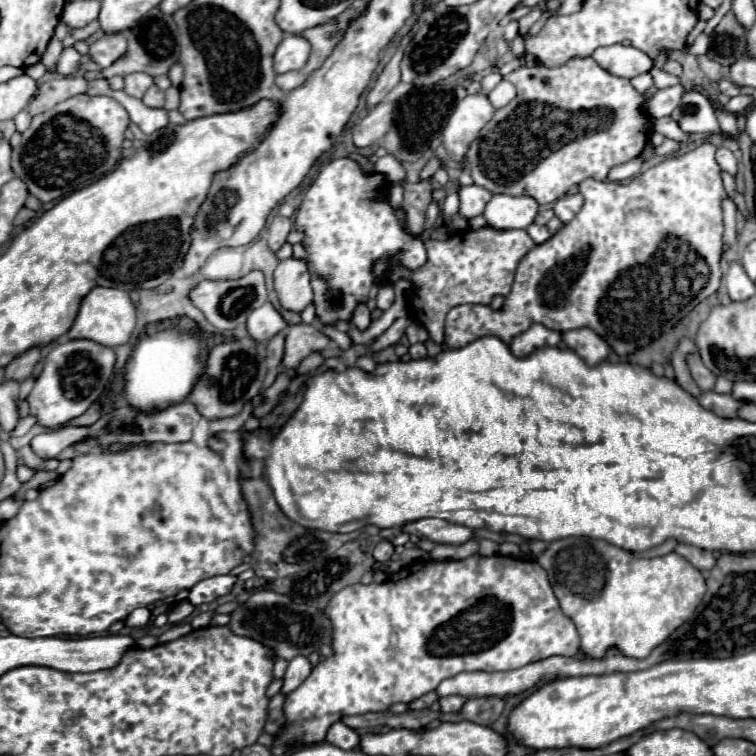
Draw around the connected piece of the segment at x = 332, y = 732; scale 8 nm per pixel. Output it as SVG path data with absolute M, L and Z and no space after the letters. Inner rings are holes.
M333 723L327 731L327 737L325 737L331 745L337 745L341 749L355 749L359 745L359 733L349 729L347 725L343 723Z

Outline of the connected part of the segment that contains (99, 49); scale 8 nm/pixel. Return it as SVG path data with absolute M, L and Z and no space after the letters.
M117 33L113 37L101 37L99 41L95 41L93 45L89 45L89 53L93 57L93 61L101 67L109 67L113 65L121 55L127 53L127 39Z

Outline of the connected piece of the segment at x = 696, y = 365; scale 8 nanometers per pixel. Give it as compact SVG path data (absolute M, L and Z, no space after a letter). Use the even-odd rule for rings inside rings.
M691 359L689 369L691 369L691 375L693 375L693 379L695 379L695 383L699 385L701 391L711 391L713 389L715 377L713 377L713 373L709 373L709 369L705 369L705 365L701 365L699 359Z

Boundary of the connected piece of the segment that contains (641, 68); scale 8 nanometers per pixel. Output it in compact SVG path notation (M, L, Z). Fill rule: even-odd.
M609 45L609 47L599 47L591 55L605 71L631 79L635 75L641 75L651 69L653 61L649 55L635 47L625 47L625 45Z

